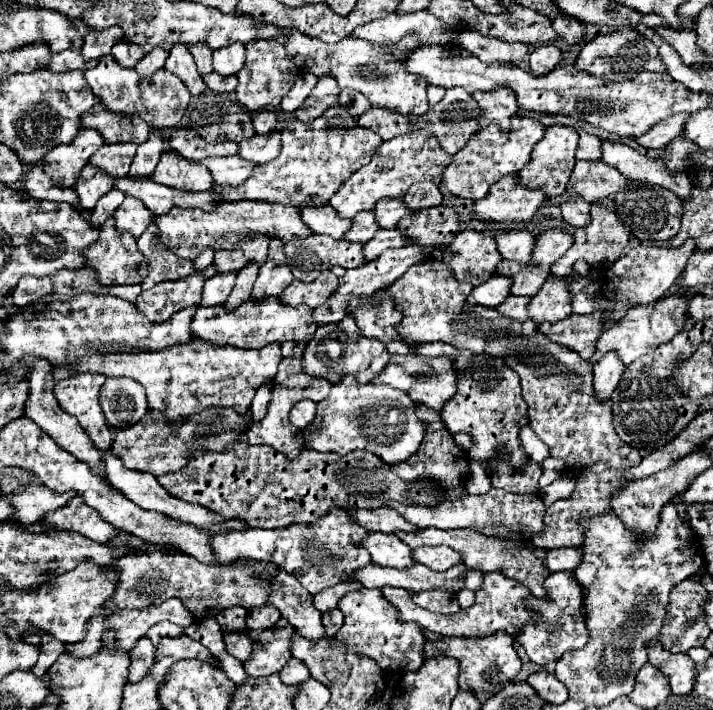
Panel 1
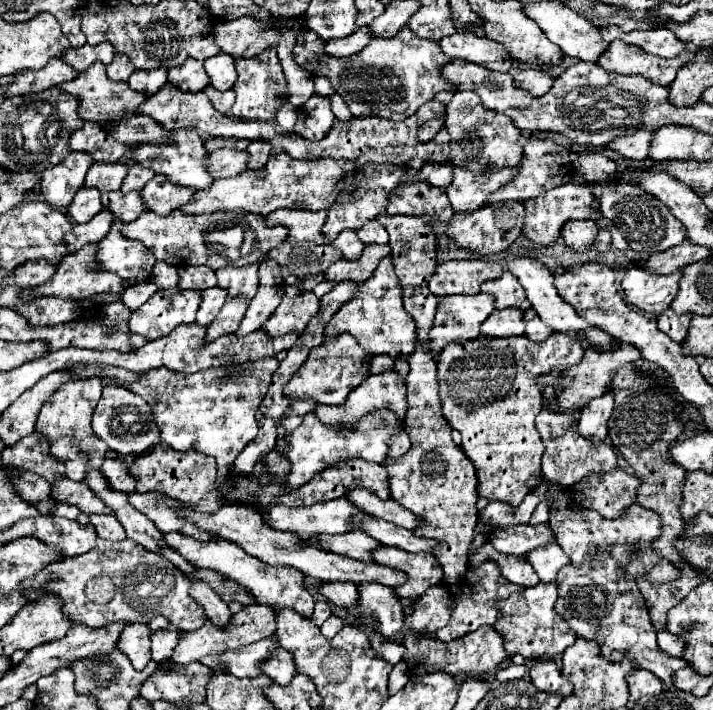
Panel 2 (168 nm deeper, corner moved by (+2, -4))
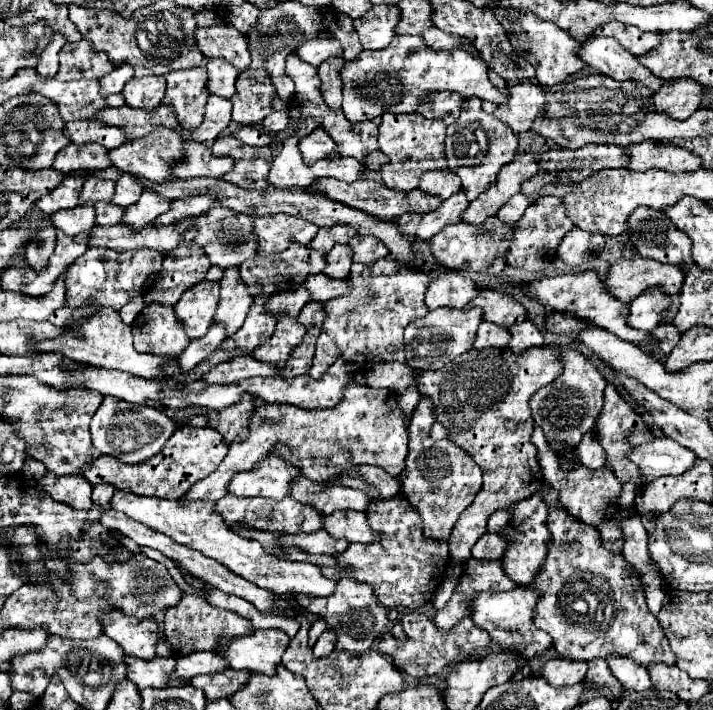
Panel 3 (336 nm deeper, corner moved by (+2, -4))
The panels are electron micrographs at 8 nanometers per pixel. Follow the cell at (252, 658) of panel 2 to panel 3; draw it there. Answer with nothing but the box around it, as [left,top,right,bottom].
[173,652,227,678]

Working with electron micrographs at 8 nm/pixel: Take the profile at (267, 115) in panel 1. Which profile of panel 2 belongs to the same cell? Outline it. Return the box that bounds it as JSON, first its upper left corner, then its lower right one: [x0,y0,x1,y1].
[247,140,271,170]

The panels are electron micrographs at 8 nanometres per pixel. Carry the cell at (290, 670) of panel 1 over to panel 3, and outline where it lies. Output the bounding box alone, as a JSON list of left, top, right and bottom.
[217,628,289,676]

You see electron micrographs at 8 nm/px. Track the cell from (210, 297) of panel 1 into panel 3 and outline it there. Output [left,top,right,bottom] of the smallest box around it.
[175,280,219,338]

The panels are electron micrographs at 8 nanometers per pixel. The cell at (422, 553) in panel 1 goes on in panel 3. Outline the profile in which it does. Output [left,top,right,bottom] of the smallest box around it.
[321,496,449,610]

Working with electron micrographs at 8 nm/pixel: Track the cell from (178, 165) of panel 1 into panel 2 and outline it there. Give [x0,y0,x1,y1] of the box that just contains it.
[141,176,193,216]

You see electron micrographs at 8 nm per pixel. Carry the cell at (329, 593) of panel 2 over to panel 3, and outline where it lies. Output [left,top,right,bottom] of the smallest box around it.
[111,492,335,596]

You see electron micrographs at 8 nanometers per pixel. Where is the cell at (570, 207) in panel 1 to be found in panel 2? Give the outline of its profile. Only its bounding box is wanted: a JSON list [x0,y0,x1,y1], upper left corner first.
[561,220,599,252]

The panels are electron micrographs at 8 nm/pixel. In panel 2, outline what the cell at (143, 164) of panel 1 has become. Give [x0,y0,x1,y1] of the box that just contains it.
[121,168,153,194]

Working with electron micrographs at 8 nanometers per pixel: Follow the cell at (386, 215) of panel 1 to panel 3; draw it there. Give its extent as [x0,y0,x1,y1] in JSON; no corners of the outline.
[351,234,389,264]

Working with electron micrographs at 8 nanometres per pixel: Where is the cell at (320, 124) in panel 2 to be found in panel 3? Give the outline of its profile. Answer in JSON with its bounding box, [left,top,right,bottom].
[299,128,335,166]

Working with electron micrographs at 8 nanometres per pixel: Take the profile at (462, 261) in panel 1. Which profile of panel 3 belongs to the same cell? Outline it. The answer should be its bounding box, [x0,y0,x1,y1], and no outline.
[425,272,479,310]

